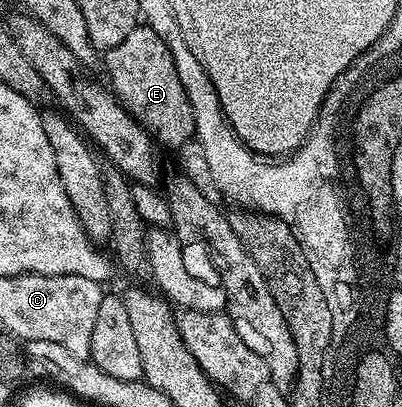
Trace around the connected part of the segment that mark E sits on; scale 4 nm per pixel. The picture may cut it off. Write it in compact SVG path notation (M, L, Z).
M144 23L138 24L120 43L120 47L105 50L109 88L159 146L178 149L194 137L194 116L188 95L176 75L176 67L164 39Z

